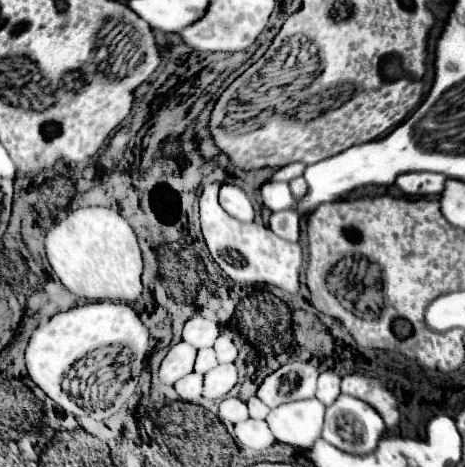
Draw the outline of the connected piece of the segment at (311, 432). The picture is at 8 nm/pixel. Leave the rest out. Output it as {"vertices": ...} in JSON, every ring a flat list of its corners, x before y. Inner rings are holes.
{"vertices":[[304,399,272,409,266,421,280,443,310,447,314,441,322,439,324,413,326,405,322,405,322,401]]}

